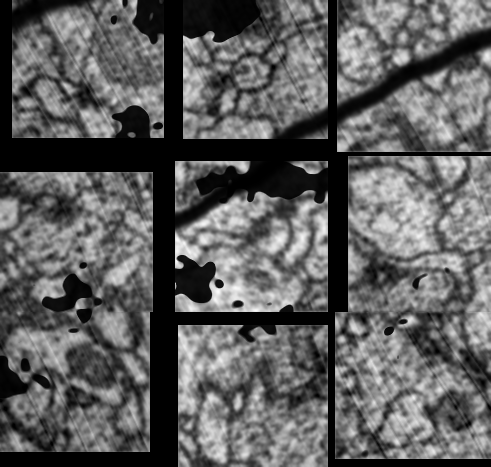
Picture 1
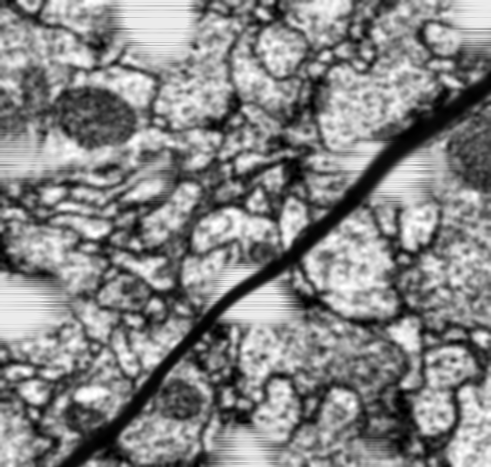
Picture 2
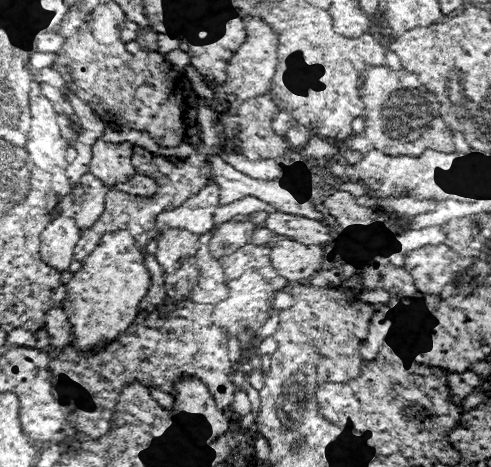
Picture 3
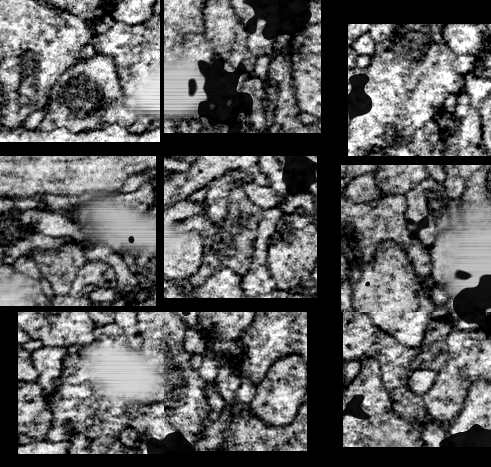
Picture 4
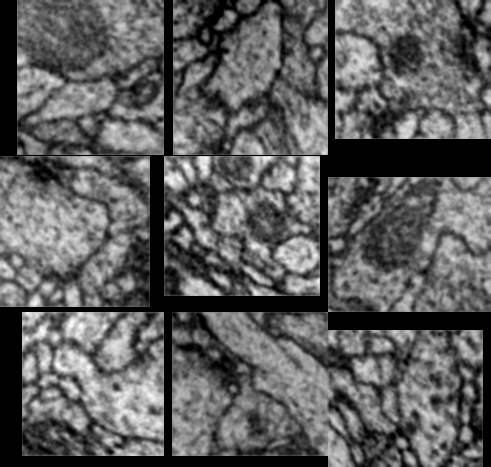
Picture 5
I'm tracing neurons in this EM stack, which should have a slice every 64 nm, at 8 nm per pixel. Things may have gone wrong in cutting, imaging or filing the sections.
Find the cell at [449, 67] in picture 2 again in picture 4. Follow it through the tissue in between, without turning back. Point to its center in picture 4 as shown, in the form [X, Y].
[463, 63]

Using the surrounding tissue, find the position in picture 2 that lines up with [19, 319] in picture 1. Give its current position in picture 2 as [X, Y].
[238, 192]

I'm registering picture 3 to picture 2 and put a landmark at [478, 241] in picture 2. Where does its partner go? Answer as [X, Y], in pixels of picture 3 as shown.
[1, 257]

